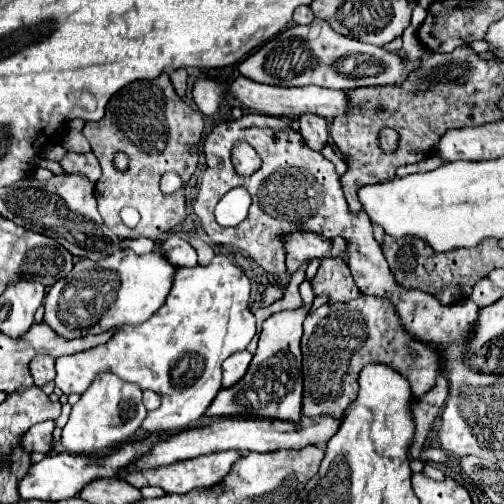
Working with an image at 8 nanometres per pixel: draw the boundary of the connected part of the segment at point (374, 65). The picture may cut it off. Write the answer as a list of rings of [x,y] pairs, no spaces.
[[[315,19],[309,25],[295,25],[265,45],[259,51],[251,53],[243,63],[239,63],[239,73],[247,79],[265,85],[277,87],[329,87],[329,89],[355,89],[365,85],[395,85],[413,71],[417,63],[405,63],[399,55],[389,53],[381,47],[361,43],[357,39],[349,39],[337,35],[329,23],[323,19]]]

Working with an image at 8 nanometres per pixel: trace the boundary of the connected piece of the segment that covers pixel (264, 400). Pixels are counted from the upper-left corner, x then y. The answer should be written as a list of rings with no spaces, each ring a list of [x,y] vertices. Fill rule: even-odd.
[[[309,307],[295,311],[281,311],[263,321],[263,331],[259,335],[259,347],[253,355],[253,361],[241,381],[233,387],[221,389],[209,411],[203,417],[243,417],[243,419],[289,419],[291,423],[301,423],[301,395],[303,395],[303,375],[301,375],[301,335],[303,335],[303,319],[309,312]],[[255,367],[255,375],[253,375]],[[293,381],[293,383],[287,383]],[[277,397],[277,399],[271,399]]]

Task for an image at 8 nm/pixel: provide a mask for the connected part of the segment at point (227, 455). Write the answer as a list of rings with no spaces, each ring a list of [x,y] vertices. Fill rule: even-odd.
[[[221,451],[221,453],[209,453],[209,455],[201,455],[195,459],[185,459],[167,467],[157,467],[157,469],[147,469],[147,471],[137,471],[133,475],[127,477],[127,481],[141,489],[145,485],[155,485],[161,487],[165,493],[189,493],[193,489],[209,489],[213,485],[217,485],[231,469],[231,465],[239,459],[239,451]]]

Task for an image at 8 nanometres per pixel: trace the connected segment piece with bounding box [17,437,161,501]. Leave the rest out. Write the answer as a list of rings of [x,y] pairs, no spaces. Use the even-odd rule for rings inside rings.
[[[149,437],[149,439],[141,439],[141,441],[129,441],[125,445],[121,445],[115,453],[111,455],[77,455],[77,453],[57,453],[57,455],[49,455],[43,461],[31,465],[31,469],[27,471],[27,475],[17,483],[19,489],[19,497],[21,499],[43,499],[43,501],[59,501],[59,499],[69,499],[75,497],[81,487],[93,479],[99,477],[115,477],[123,467],[127,467],[129,463],[133,463],[141,453],[149,451],[161,437]]]

